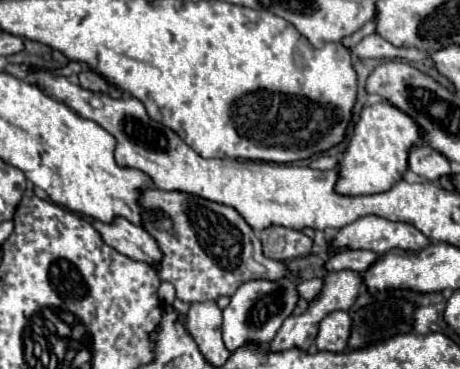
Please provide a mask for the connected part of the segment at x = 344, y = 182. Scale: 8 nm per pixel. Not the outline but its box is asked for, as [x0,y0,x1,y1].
[334,101,422,195]

